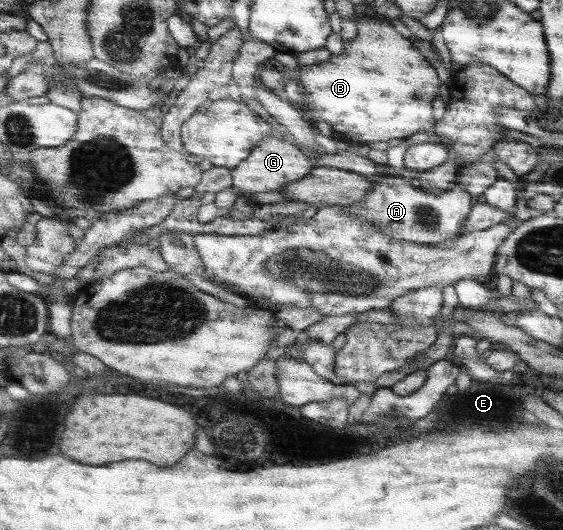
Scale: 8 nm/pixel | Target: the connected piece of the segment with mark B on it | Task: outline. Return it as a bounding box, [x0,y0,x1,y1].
[296,17,438,144]

